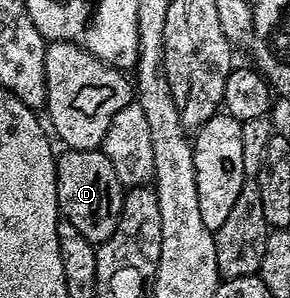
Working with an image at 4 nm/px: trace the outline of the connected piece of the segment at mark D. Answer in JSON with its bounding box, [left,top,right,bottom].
[56,149,126,244]

